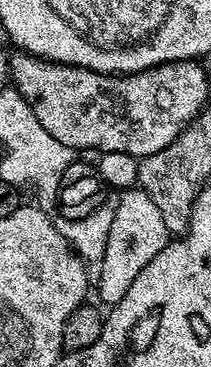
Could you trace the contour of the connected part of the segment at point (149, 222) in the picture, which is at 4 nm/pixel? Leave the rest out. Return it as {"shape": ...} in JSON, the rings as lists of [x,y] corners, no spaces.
{"shape":[[[138,186],[125,189],[119,193],[120,201],[111,209],[114,223],[110,226],[110,238],[106,238],[106,254],[102,258],[102,266],[98,269],[100,276],[100,300],[104,306],[122,302],[126,298],[126,290],[134,283],[134,278],[150,266],[150,262],[168,245],[170,233],[166,222],[162,222],[162,214],[158,206]]]}

